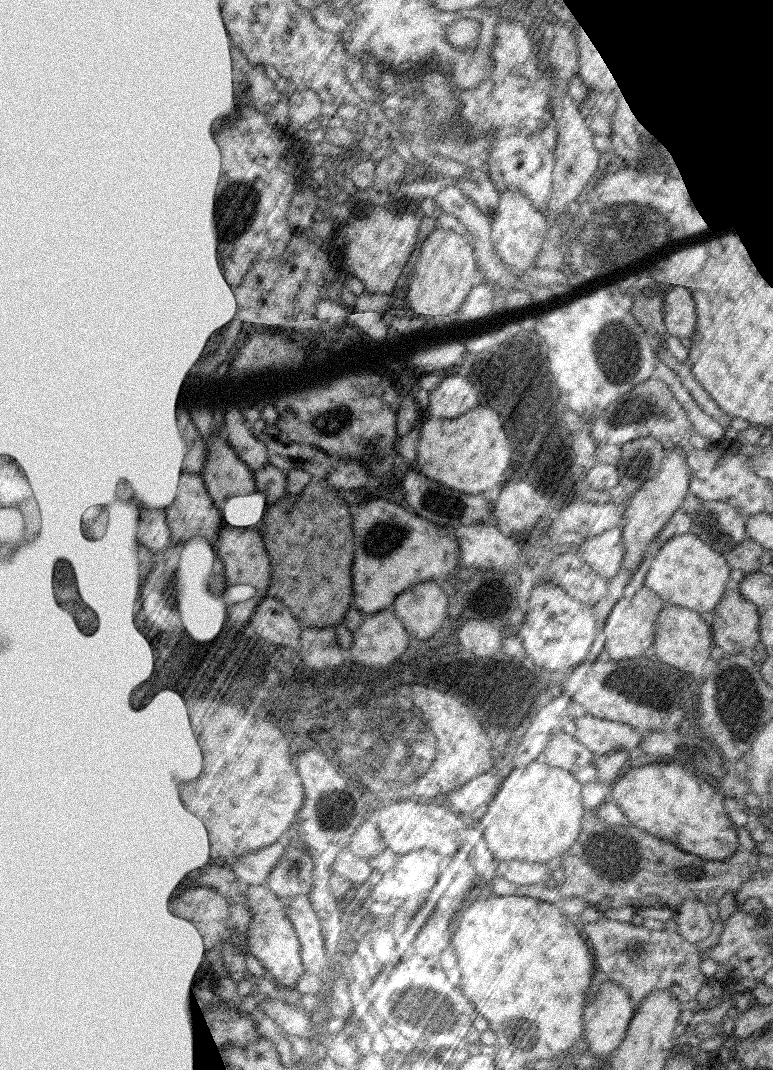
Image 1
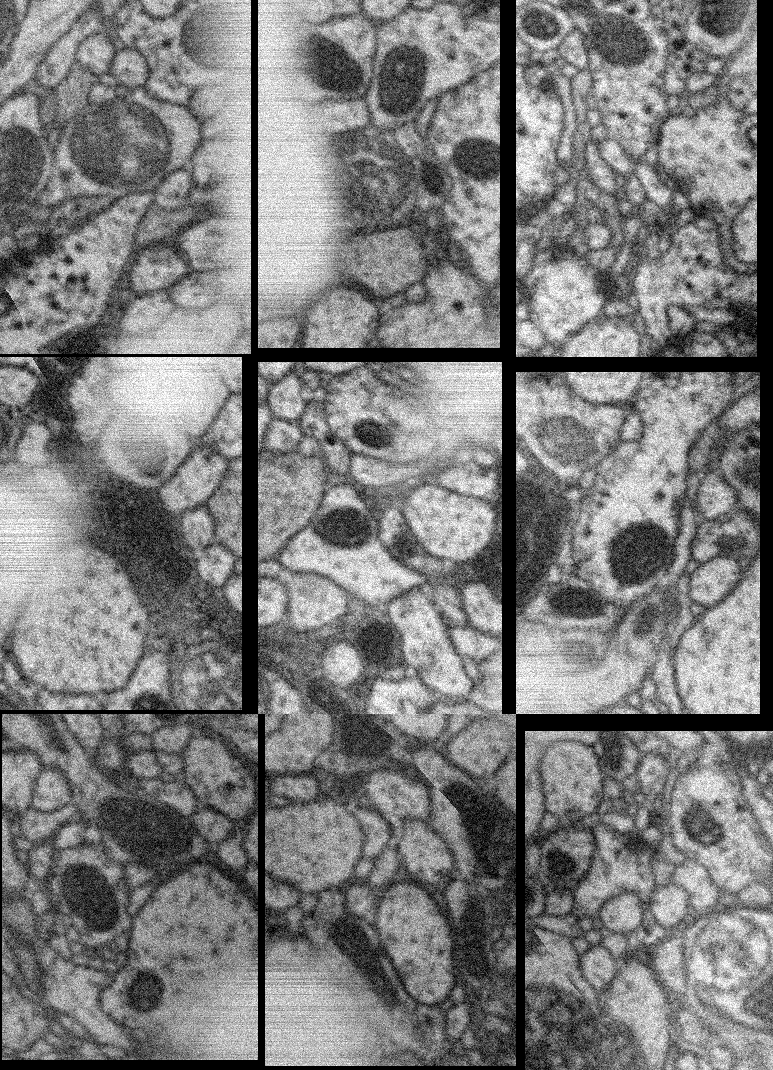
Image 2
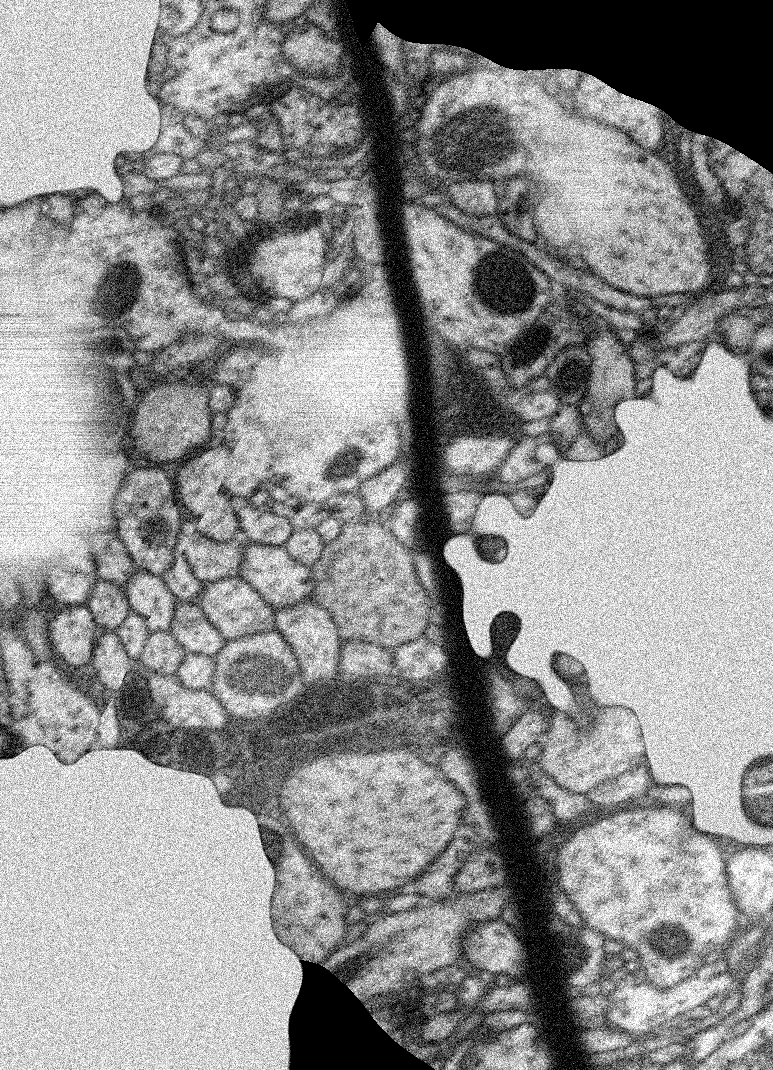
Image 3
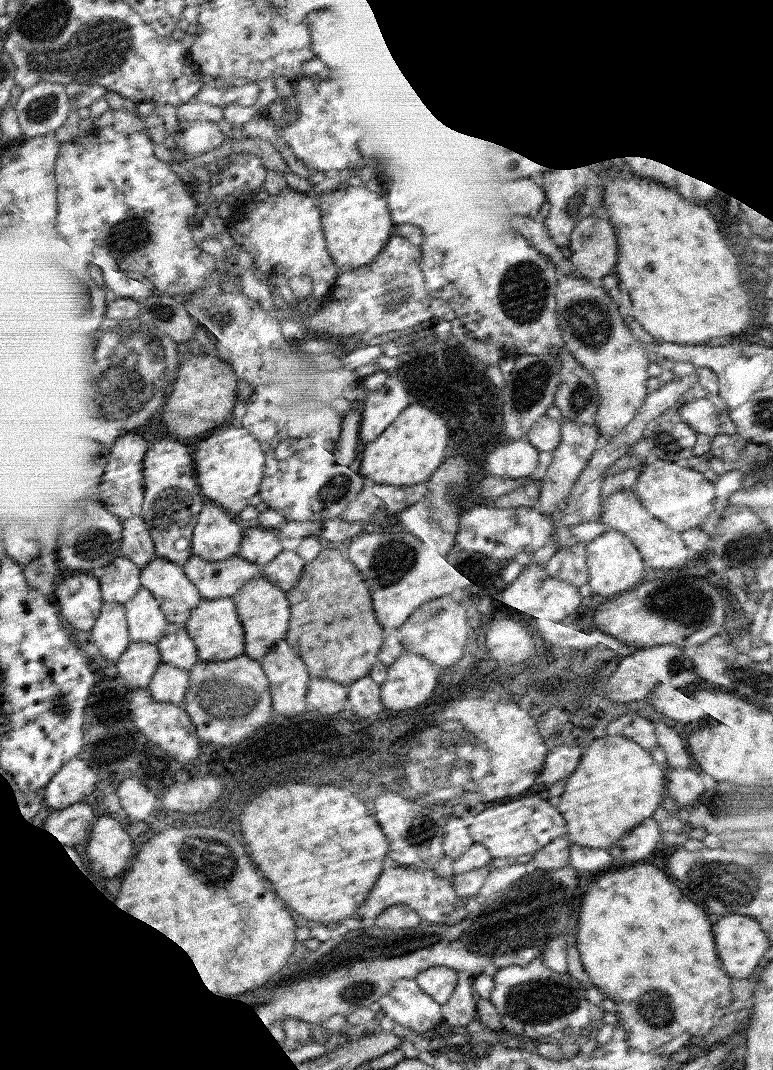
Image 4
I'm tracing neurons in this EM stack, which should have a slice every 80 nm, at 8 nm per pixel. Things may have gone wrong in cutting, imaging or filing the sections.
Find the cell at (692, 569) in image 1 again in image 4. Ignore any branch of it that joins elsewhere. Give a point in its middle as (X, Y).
(681, 498)

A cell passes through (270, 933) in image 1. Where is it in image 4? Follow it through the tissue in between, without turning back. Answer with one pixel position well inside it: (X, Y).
(406, 1002)

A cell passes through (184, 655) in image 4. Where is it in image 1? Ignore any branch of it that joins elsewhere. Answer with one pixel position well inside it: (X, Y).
(149, 525)

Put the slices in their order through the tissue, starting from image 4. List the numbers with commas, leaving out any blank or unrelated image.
4, 2, 3, 1

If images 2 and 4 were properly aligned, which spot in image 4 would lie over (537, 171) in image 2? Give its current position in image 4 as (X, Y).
(165, 186)

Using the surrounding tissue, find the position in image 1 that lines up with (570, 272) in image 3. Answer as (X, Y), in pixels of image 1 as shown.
(677, 366)

